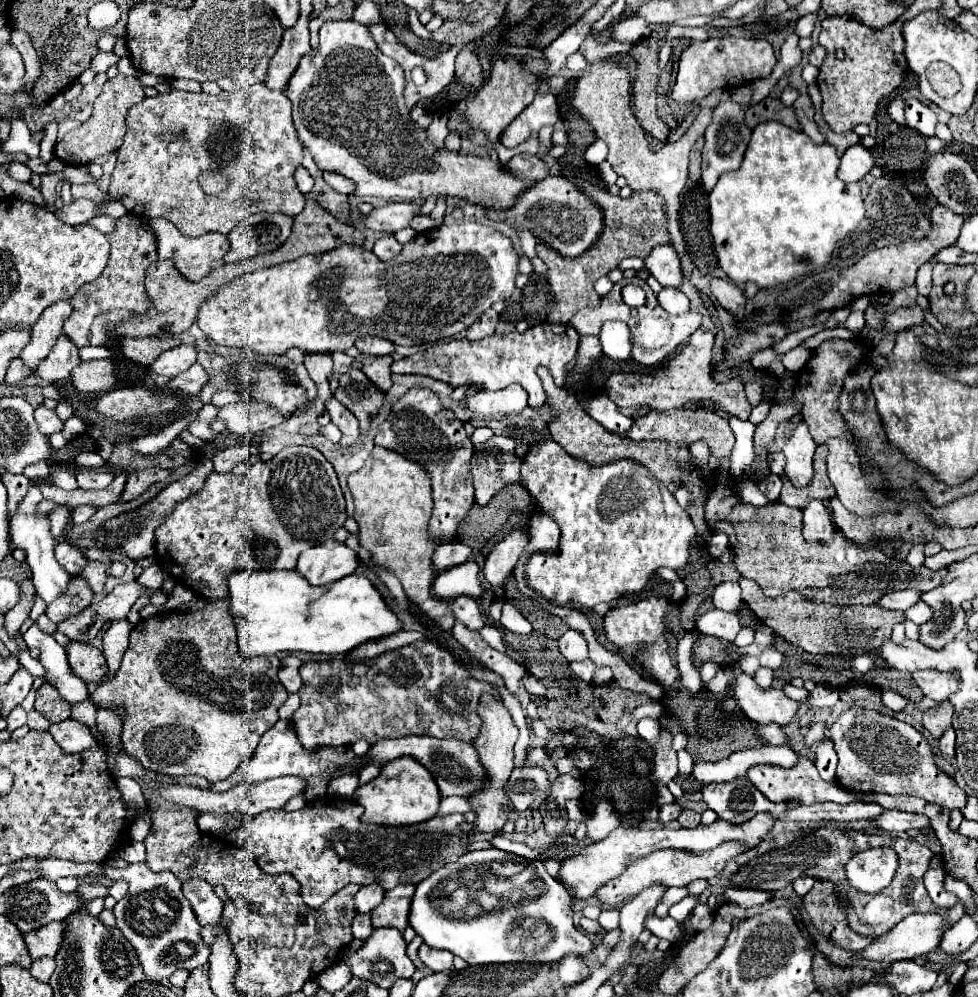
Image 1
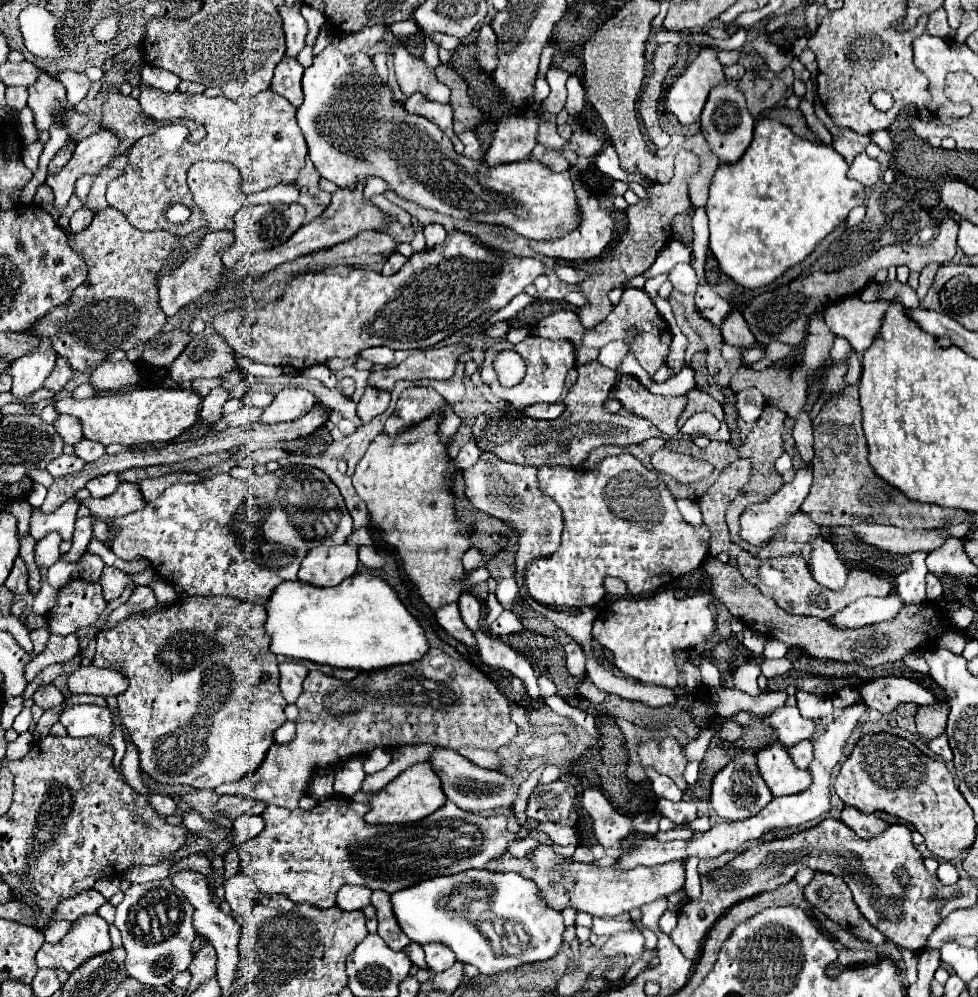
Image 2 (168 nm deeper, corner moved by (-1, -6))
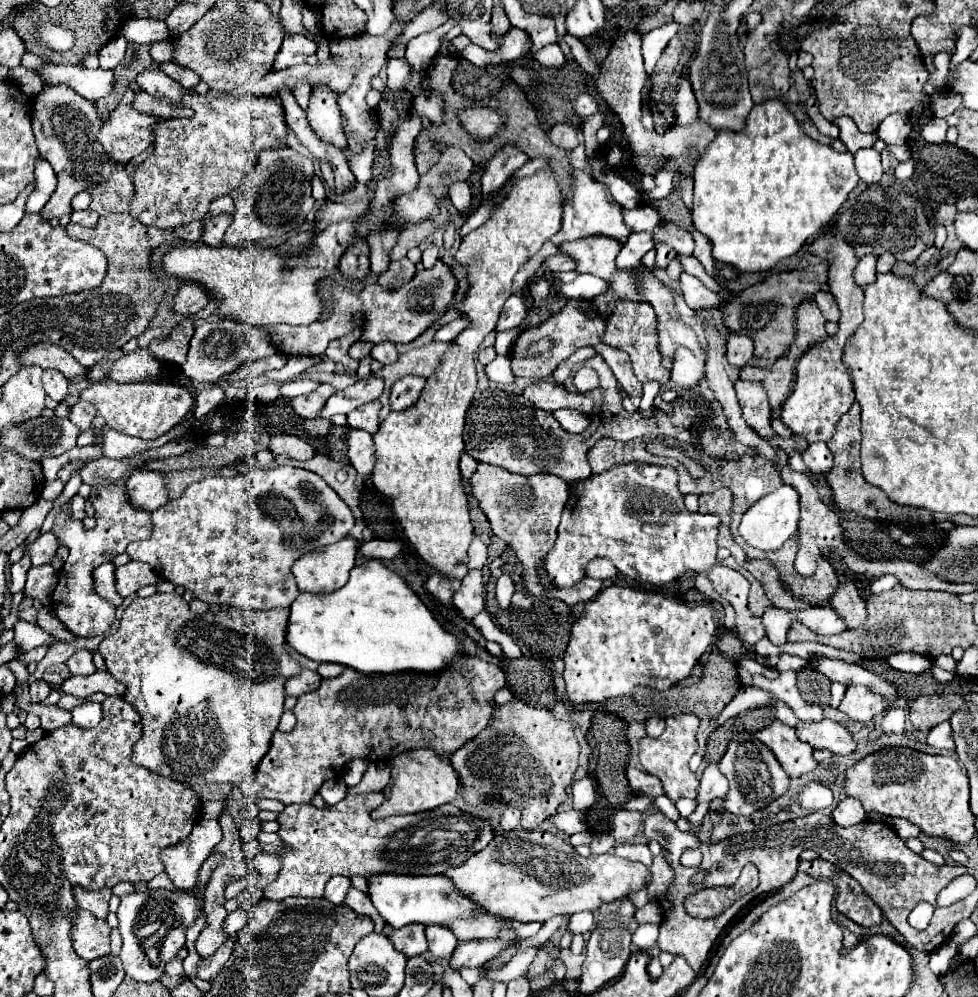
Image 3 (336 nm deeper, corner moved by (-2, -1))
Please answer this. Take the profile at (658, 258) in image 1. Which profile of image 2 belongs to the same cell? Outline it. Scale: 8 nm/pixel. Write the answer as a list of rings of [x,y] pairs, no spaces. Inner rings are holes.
[[[678,263],[668,273],[668,281],[672,283],[674,289],[678,289],[682,293],[694,293],[696,285],[698,285],[698,277],[696,277],[692,265],[688,265],[688,263]]]

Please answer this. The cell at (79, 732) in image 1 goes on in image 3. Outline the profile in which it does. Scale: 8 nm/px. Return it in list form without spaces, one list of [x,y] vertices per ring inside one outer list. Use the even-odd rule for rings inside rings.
[[[15,684],[15,692],[17,692],[17,706],[23,710],[23,712],[27,712],[27,714],[37,714],[39,718],[41,718],[41,728],[45,730],[45,732],[51,732],[51,730],[55,730],[55,728],[59,728],[59,726],[65,726],[65,724],[69,724],[65,718],[65,708],[61,708],[61,706],[57,706],[57,704],[53,704],[53,706],[47,706],[47,704],[31,704],[31,702],[27,702],[27,686],[19,686],[19,684]]]

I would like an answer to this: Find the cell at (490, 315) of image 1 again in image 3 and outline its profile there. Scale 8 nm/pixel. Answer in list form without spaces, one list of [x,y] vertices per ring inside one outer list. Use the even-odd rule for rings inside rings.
[[[511,296],[505,306],[503,306],[503,312],[499,316],[499,324],[497,324],[497,330],[509,330],[509,328],[517,328],[525,316],[529,312],[529,304],[525,298],[519,298],[519,296]]]

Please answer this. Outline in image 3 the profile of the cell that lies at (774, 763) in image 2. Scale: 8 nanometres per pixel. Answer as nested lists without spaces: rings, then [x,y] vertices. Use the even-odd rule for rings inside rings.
[[[773,720],[769,726],[765,726],[761,732],[757,732],[757,738],[775,752],[789,778],[797,778],[817,768],[817,760],[813,758],[815,748],[799,740],[795,730],[781,720]]]

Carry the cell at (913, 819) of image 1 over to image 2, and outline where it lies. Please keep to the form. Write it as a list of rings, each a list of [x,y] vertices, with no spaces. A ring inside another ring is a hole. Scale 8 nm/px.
[[[846,807],[842,811],[842,821],[858,835],[858,837],[874,837],[874,833],[880,833],[882,829],[890,827],[888,821],[870,815],[870,813],[862,813],[854,807]]]

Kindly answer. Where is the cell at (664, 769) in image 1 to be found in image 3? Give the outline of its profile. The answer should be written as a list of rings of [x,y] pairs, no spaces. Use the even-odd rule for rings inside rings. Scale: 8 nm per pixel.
[[[679,714],[679,716],[669,716],[667,718],[667,728],[659,738],[641,738],[639,742],[639,760],[641,766],[657,776],[663,784],[663,792],[671,802],[677,802],[679,798],[695,798],[697,796],[697,788],[699,788],[699,780],[695,776],[695,772],[689,770],[687,762],[689,758],[695,754],[697,750],[697,728],[699,728],[699,718],[693,714]]]

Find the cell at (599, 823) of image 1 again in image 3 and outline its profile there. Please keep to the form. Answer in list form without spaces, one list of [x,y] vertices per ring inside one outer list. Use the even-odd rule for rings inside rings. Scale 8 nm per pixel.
[[[617,810],[611,820],[613,828],[613,838],[617,842],[625,842],[637,834],[637,830],[643,824],[643,814],[641,812],[627,812],[627,810]]]

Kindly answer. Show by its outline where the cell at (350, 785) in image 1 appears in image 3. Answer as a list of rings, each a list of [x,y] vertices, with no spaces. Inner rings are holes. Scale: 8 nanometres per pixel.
[[[351,760],[351,764],[347,764],[345,768],[345,774],[343,774],[343,780],[347,786],[355,786],[361,782],[363,774],[367,770],[367,760]]]

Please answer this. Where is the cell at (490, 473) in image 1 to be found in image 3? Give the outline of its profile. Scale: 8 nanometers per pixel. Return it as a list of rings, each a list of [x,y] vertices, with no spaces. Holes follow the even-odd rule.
[[[479,464],[477,472],[471,478],[471,490],[473,490],[473,496],[479,500],[479,508],[485,512],[493,534],[501,538],[505,544],[509,544],[515,550],[517,558],[523,562],[525,590],[529,594],[559,598],[569,606],[575,606],[579,602],[589,602],[591,598],[597,596],[603,584],[601,580],[585,576],[579,584],[571,588],[555,588],[555,584],[541,582],[541,576],[539,576],[543,570],[545,558],[557,540],[557,526],[569,498],[567,482],[563,482],[561,478],[553,474],[521,476],[491,464]]]

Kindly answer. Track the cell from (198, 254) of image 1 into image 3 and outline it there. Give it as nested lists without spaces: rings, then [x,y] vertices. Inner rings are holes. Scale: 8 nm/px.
[[[207,214],[203,220],[203,244],[209,246],[221,246],[223,244],[223,234],[227,230],[227,226],[231,224],[231,216],[227,214],[219,214],[219,216],[211,216]]]

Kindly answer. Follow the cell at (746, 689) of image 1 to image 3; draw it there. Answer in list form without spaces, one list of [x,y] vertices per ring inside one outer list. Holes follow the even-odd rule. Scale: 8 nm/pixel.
[[[833,720],[803,722],[797,726],[797,736],[803,742],[809,742],[813,748],[827,748],[837,756],[847,756],[857,750],[849,730]]]

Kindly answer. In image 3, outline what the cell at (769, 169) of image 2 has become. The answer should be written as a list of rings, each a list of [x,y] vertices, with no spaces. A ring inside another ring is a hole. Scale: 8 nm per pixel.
[[[783,100],[755,104],[745,128],[739,132],[717,130],[715,140],[695,162],[693,180],[693,226],[711,242],[715,260],[733,264],[741,272],[761,272],[793,256],[831,222],[849,192],[859,184],[853,156],[835,152],[809,138]]]

